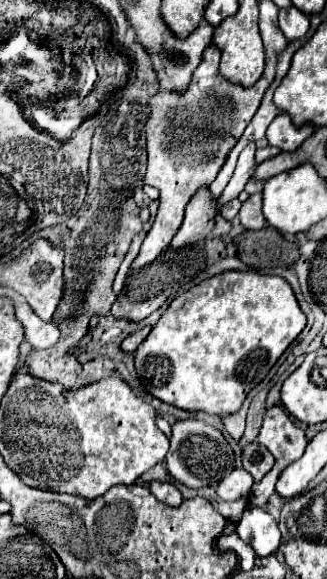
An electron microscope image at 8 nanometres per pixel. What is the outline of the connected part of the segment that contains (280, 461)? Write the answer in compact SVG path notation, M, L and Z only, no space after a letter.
M281 405L267 409L257 443L271 449L275 457L275 467L279 471L285 469L289 463L297 461L307 447L305 431L291 421Z

